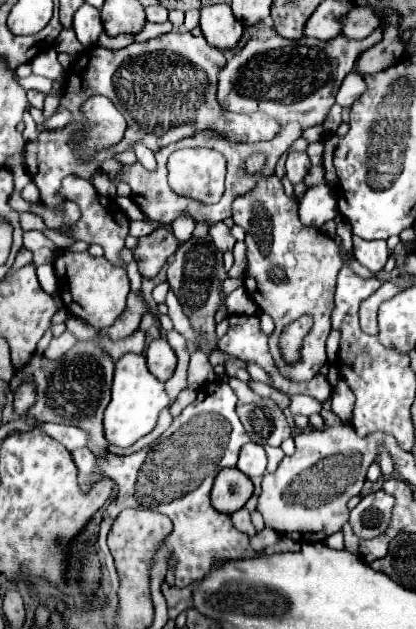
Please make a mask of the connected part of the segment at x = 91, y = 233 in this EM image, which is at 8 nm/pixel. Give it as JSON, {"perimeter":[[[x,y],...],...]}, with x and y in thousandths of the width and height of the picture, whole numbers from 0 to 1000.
{"perimeter":[[[166,278],[166,281],[151,285],[142,310],[151,316],[180,320],[190,326],[190,332],[195,332],[195,345],[190,345],[190,351],[180,351],[171,358],[142,361],[137,370],[147,370],[147,374],[166,370],[180,383],[204,383],[214,390],[233,386],[233,390],[243,390],[252,396],[252,412],[262,418],[272,418],[276,424],[300,424],[300,415],[291,412],[291,399],[300,393],[300,377],[310,374],[310,345],[291,335],[291,329],[272,316],[243,313],[228,304],[228,297],[219,294],[219,288],[204,288],[204,285],[185,281],[185,278]]]}

